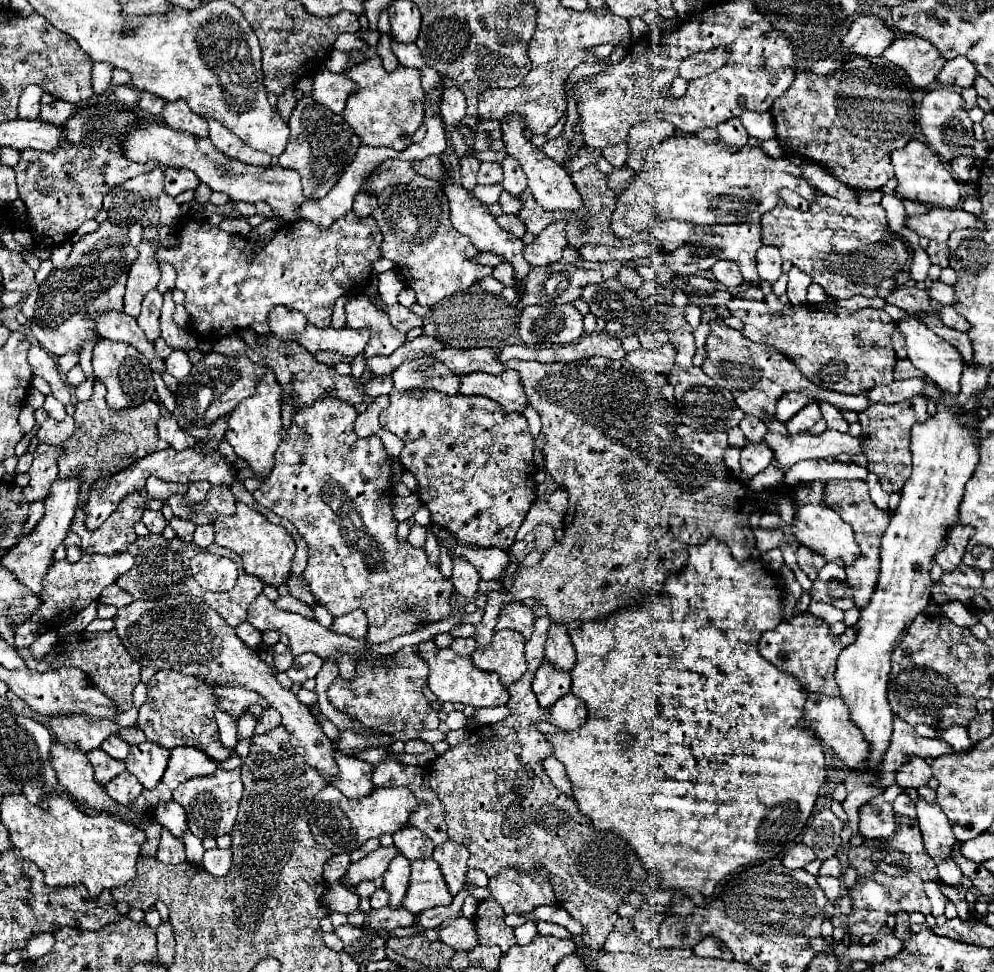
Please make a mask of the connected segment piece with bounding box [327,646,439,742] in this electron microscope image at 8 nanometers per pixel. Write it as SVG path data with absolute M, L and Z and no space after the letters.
M405 646L395 656L395 664L391 666L367 666L365 662L357 664L357 674L353 682L345 682L343 678L335 678L327 688L329 702L341 710L357 718L363 726L375 732L395 734L397 740L407 742L417 738L419 730L433 730L439 724L437 710L431 708L429 700L423 694L423 686L427 684L427 666L415 652L415 646Z

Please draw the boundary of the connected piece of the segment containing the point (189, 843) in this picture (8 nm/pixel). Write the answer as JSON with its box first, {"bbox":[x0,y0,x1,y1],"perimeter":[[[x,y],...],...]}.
{"bbox":[183,830,205,864],"perimeter":[[[187,830],[183,842],[185,842],[185,848],[187,848],[187,860],[193,862],[193,864],[199,864],[201,858],[203,858],[203,852],[205,852],[205,848],[201,846],[201,840]]]}

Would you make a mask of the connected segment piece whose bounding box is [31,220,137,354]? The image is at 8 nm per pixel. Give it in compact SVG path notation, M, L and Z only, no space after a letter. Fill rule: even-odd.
M109 220L101 222L99 230L83 234L75 244L67 258L67 262L59 268L53 268L49 278L39 286L39 298L35 316L31 318L31 332L39 340L39 344L49 354L65 354L65 352L79 352L83 344L97 338L95 332L95 316L101 314L101 310L123 310L123 294L125 294L125 280L127 270L137 258L137 250L129 244L127 228L119 228L111 224Z

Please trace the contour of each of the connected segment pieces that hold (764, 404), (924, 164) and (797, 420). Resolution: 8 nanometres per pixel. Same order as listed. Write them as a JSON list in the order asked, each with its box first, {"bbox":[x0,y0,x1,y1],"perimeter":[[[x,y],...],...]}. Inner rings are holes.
[{"bbox":[703,318,871,422],"perimeter":[[[717,318],[713,322],[707,342],[705,342],[705,348],[707,348],[707,356],[709,356],[707,362],[703,364],[705,374],[711,376],[721,388],[727,388],[735,396],[737,406],[745,414],[757,416],[763,422],[775,416],[777,400],[787,392],[801,392],[811,400],[831,402],[839,410],[863,412],[871,404],[871,400],[867,396],[869,392],[863,392],[859,396],[847,396],[847,394],[839,394],[839,392],[831,392],[831,390],[821,390],[819,386],[815,388],[807,378],[803,378],[799,374],[799,370],[785,356],[781,356],[781,352],[777,352],[775,348],[769,348],[765,344],[751,342],[739,330],[725,326],[721,318]]]},{"bbox":[891,140,961,208],"perimeter":[[[911,140],[901,150],[891,152],[891,162],[895,170],[895,178],[899,186],[895,188],[895,196],[907,198],[913,202],[921,202],[927,206],[939,206],[939,208],[955,208],[961,202],[961,186],[951,176],[947,166],[941,162],[941,158],[923,142]]]},{"bbox":[785,402,821,434],"perimeter":[[[809,402],[801,412],[795,414],[795,418],[791,418],[785,426],[791,434],[801,434],[801,432],[807,432],[809,428],[813,428],[819,420],[821,420],[821,408],[817,402]]]}]

